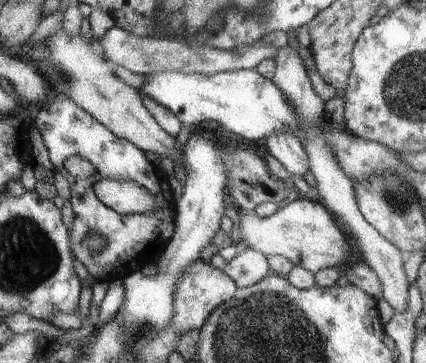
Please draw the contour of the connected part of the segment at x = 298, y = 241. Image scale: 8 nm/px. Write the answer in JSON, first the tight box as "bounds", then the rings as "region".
{"bounds":[235,196,351,274],"region":[[[295,196],[287,206],[279,206],[275,214],[265,218],[255,212],[241,210],[239,222],[235,224],[235,236],[239,236],[247,250],[255,250],[265,258],[283,256],[291,260],[293,266],[301,266],[313,274],[321,272],[321,268],[341,268],[339,262],[345,264],[345,256],[351,254],[351,248],[347,248],[333,216],[325,210],[325,206],[309,202],[307,196]]]}

